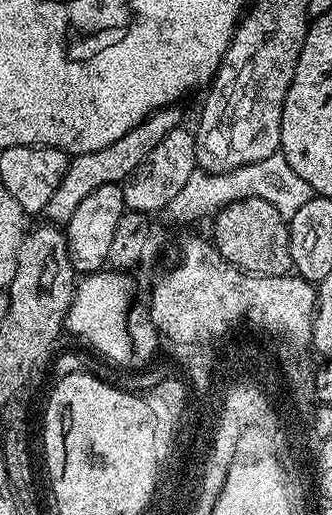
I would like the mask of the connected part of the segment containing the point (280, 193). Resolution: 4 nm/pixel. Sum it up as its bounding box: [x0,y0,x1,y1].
[164,151,313,225]

